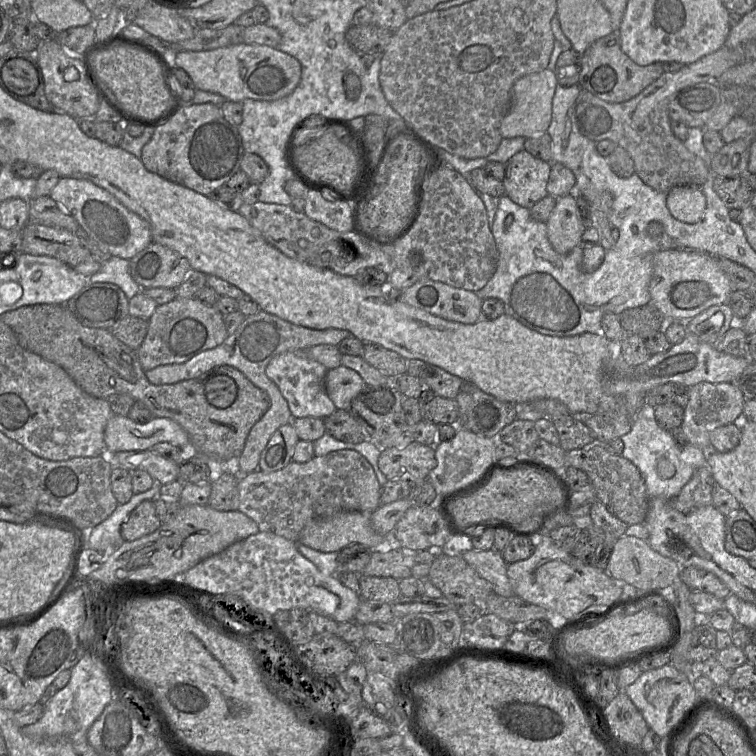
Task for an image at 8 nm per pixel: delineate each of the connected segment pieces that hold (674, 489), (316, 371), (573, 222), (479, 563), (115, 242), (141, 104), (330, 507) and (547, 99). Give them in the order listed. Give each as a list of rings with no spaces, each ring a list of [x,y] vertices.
[[[646,406],[636,414],[631,430],[621,439],[624,444],[622,456],[639,469],[650,498],[675,497],[698,468],[707,466],[705,454],[701,449],[688,443],[680,445],[671,432],[658,424],[652,409],[646,409]]]
[[[306,350],[287,351],[275,356],[266,366],[265,372],[286,399],[294,419],[303,417],[325,419],[337,410],[326,392],[326,367],[310,358]]]
[[[571,193],[556,198],[555,207],[547,221],[547,235],[553,249],[566,255],[581,245],[586,226],[577,209],[577,194]]]
[[[471,548],[464,551],[462,557],[491,585],[493,593],[503,597],[514,595],[514,590],[507,575],[508,564],[503,559],[501,552],[494,548],[490,550]]]
[[[61,177],[50,197],[76,219],[102,250],[107,250],[112,256],[131,260],[153,242],[147,221],[127,209],[107,190],[88,180]]]
[[[115,44],[95,53],[91,67],[112,104],[139,121],[155,121],[169,109],[171,98],[164,87],[162,69],[152,55],[125,44]]]
[[[336,450],[314,456],[304,463],[291,461],[283,469],[270,473],[258,469],[249,474],[239,474],[238,510],[254,520],[260,531],[272,532],[296,542],[303,527],[314,517],[330,516],[342,511],[373,512],[381,505],[381,489],[373,467],[364,456],[355,450]]]
[[[549,68],[518,79],[512,88],[509,111],[500,125],[502,138],[530,138],[547,133],[552,120],[552,101],[557,85],[555,71]]]

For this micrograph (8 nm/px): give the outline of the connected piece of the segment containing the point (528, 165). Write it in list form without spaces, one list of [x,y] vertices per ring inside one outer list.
[[[525,149],[521,150],[505,164],[505,178],[503,180],[505,195],[514,203],[530,210],[536,202],[548,195],[547,183],[550,170],[550,163],[534,157]]]

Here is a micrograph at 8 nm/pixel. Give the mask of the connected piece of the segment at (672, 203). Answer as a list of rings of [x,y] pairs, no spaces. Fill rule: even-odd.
[[[675,186],[666,193],[665,201],[675,219],[689,224],[699,222],[706,209],[705,195],[696,186]]]

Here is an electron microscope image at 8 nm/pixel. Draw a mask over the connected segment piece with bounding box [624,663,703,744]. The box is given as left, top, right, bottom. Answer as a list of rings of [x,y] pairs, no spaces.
[[[671,663],[643,672],[624,692],[640,711],[649,729],[659,737],[665,737],[666,744],[670,744],[694,714],[703,708],[693,688],[692,678],[688,678]]]

